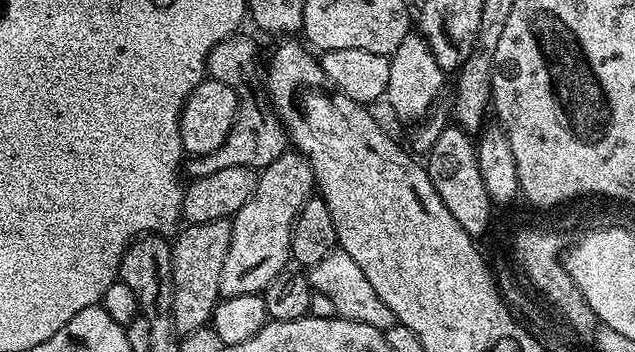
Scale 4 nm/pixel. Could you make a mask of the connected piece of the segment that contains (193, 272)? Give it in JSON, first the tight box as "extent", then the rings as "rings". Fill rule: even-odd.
{"extent":[172,219,232,336],"rings":[[[231,219],[196,222],[185,228],[187,230],[177,231],[172,242],[174,273],[172,312],[174,329],[182,336],[199,330],[213,319],[214,310],[220,301],[220,271],[224,268],[224,256],[228,256],[228,244],[232,244]]]}

